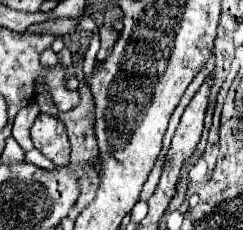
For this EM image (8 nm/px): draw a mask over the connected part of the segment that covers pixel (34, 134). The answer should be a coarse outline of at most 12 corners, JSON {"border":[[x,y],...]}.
{"border":[[41,113],[31,127],[34,147],[54,165],[68,165],[64,125]]}

